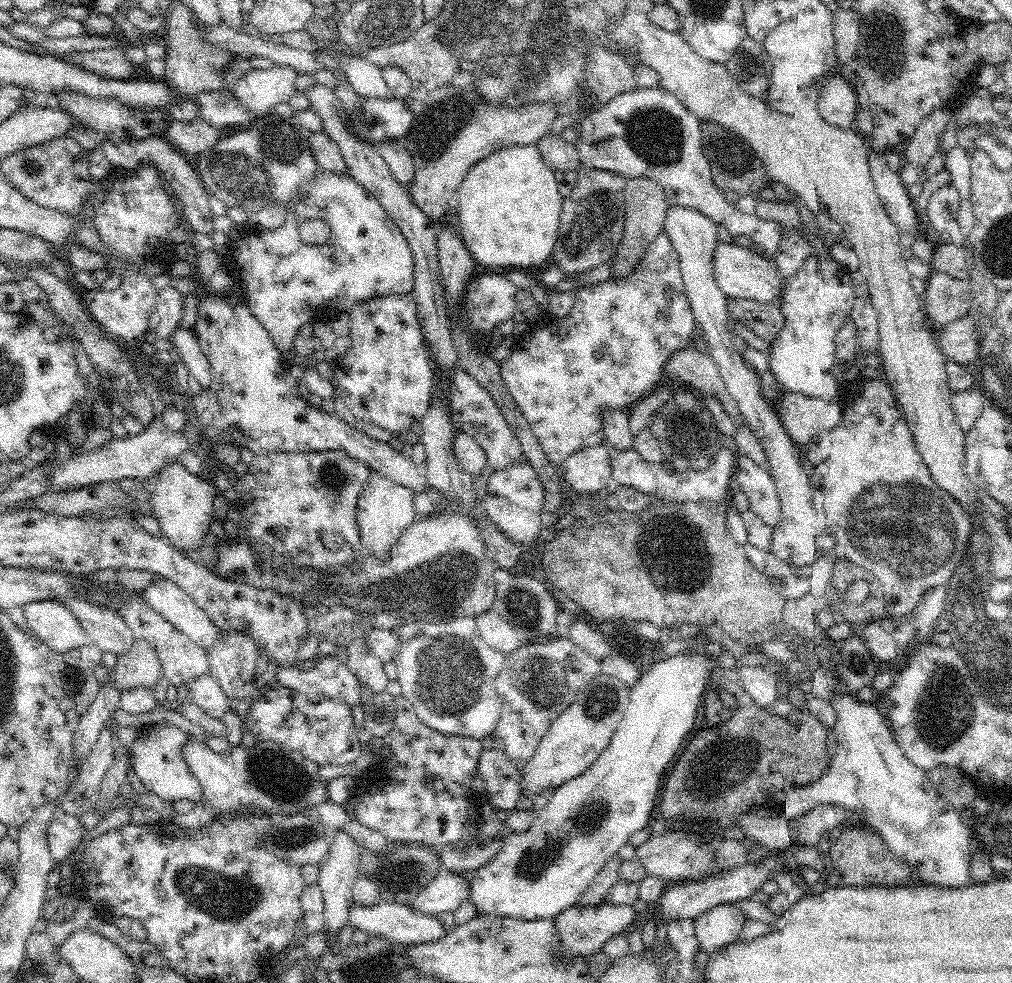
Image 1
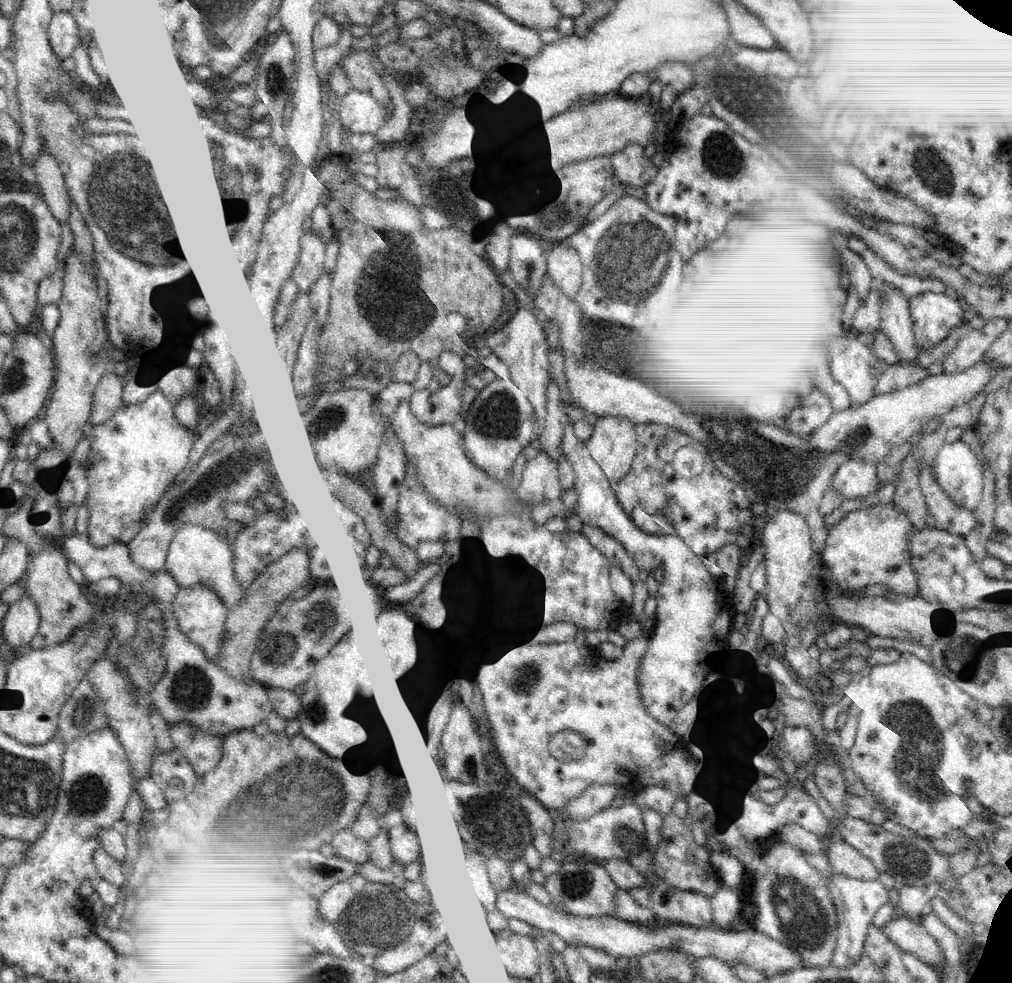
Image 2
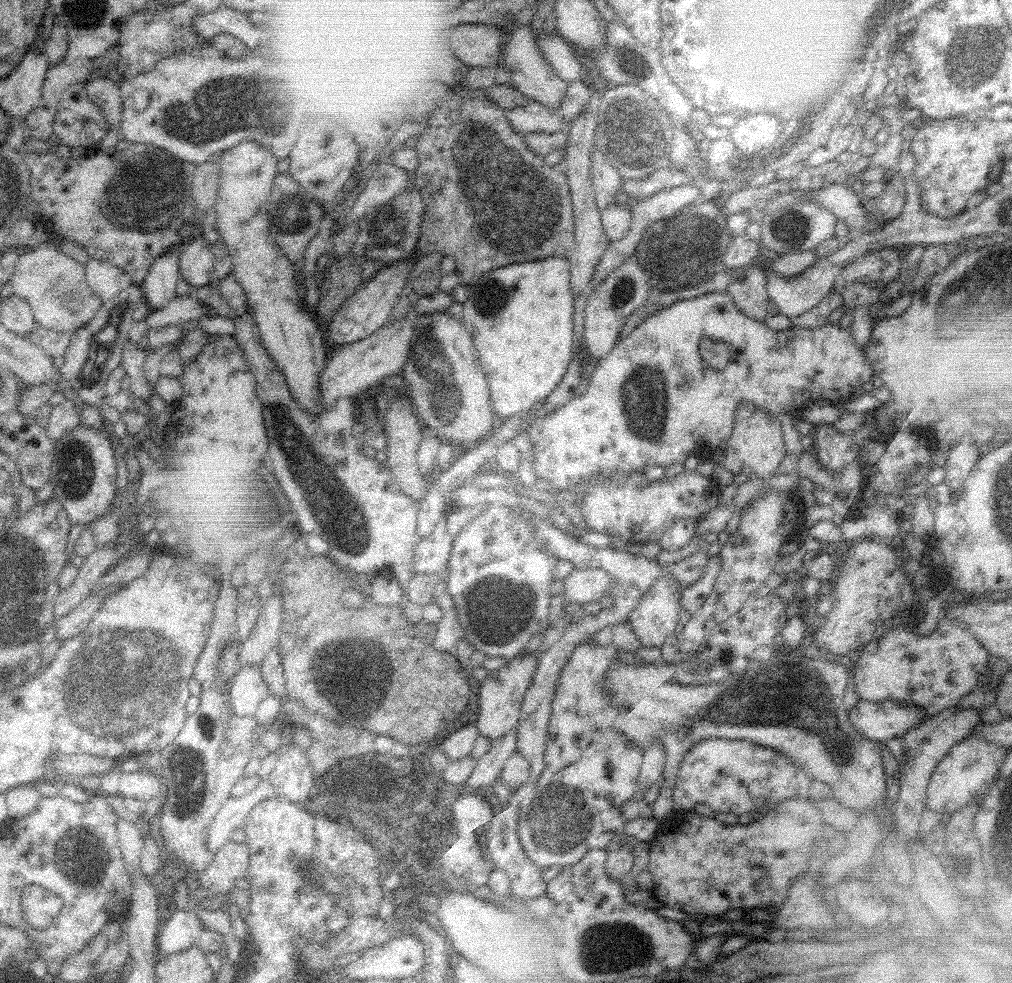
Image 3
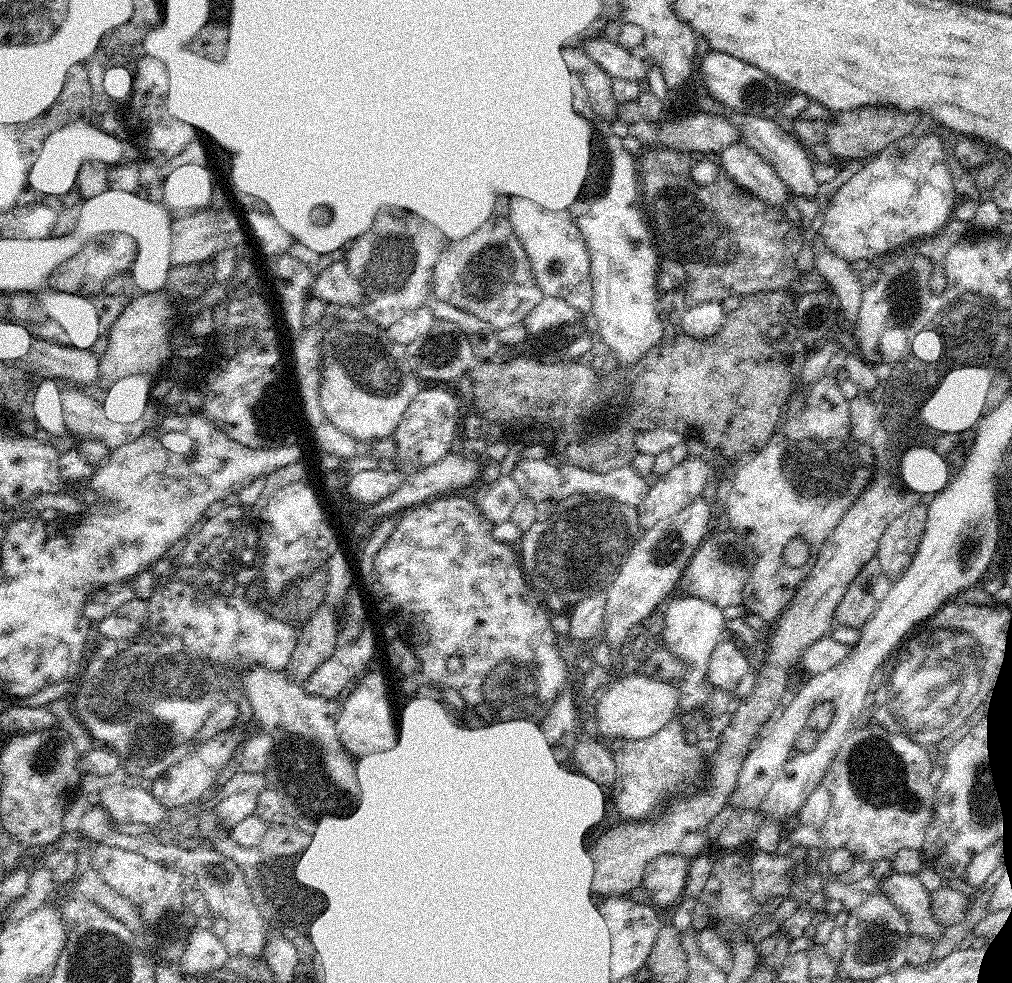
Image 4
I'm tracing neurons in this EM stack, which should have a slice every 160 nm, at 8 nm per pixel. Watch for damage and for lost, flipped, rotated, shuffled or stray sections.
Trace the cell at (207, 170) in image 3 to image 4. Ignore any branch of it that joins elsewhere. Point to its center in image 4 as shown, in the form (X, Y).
(668, 960)

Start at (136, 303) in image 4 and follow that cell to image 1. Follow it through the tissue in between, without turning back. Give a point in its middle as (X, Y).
(183, 504)

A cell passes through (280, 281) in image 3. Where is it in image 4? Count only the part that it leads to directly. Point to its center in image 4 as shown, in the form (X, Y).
(620, 933)

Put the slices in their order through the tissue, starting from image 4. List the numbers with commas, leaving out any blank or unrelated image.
4, 1, 2, 3

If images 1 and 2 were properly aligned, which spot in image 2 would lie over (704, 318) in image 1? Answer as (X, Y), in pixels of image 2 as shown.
(227, 504)

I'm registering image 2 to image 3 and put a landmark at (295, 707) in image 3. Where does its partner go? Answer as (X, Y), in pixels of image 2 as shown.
(359, 244)

